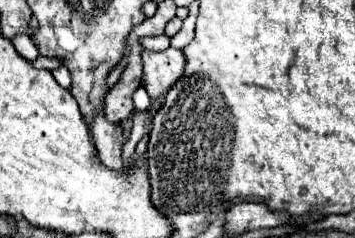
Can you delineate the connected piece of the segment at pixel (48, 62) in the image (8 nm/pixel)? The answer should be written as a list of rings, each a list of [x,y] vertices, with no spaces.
[[[37,56],[33,66],[35,68],[45,68],[45,70],[55,70],[55,68],[63,66],[63,60],[61,58],[49,58],[49,56]]]

